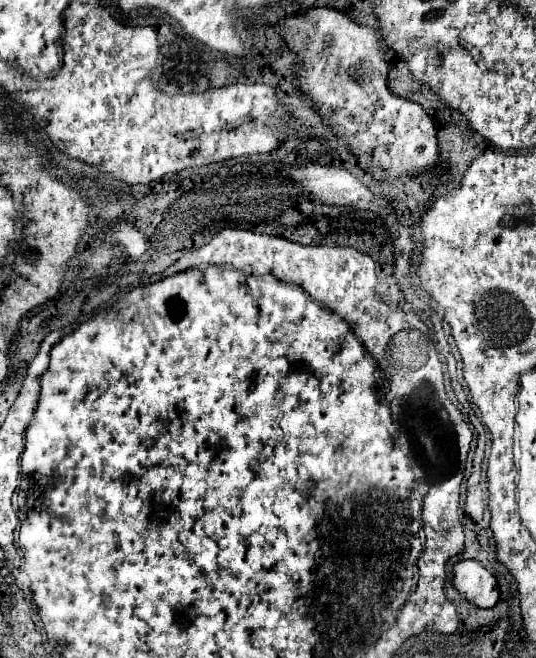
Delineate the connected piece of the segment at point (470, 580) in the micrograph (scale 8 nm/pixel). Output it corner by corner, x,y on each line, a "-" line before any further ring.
461,560
455,566
455,588
479,608
493,608
499,600
497,580
475,560

